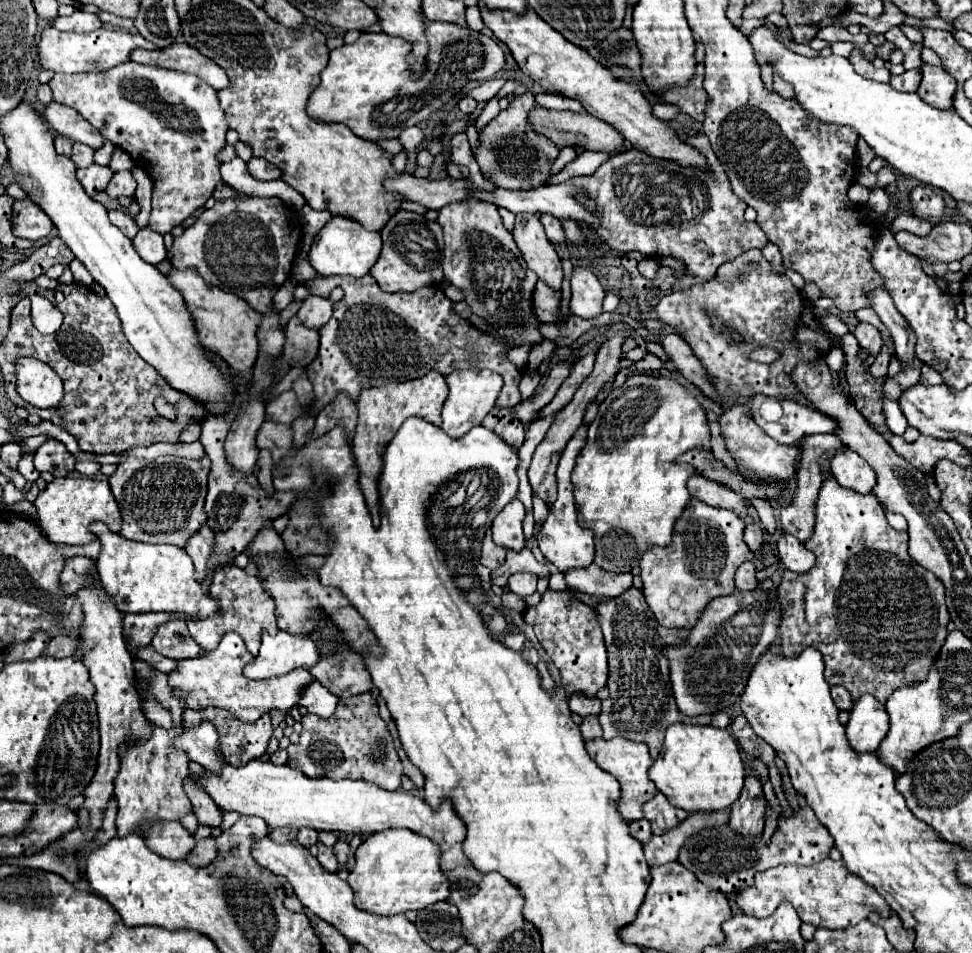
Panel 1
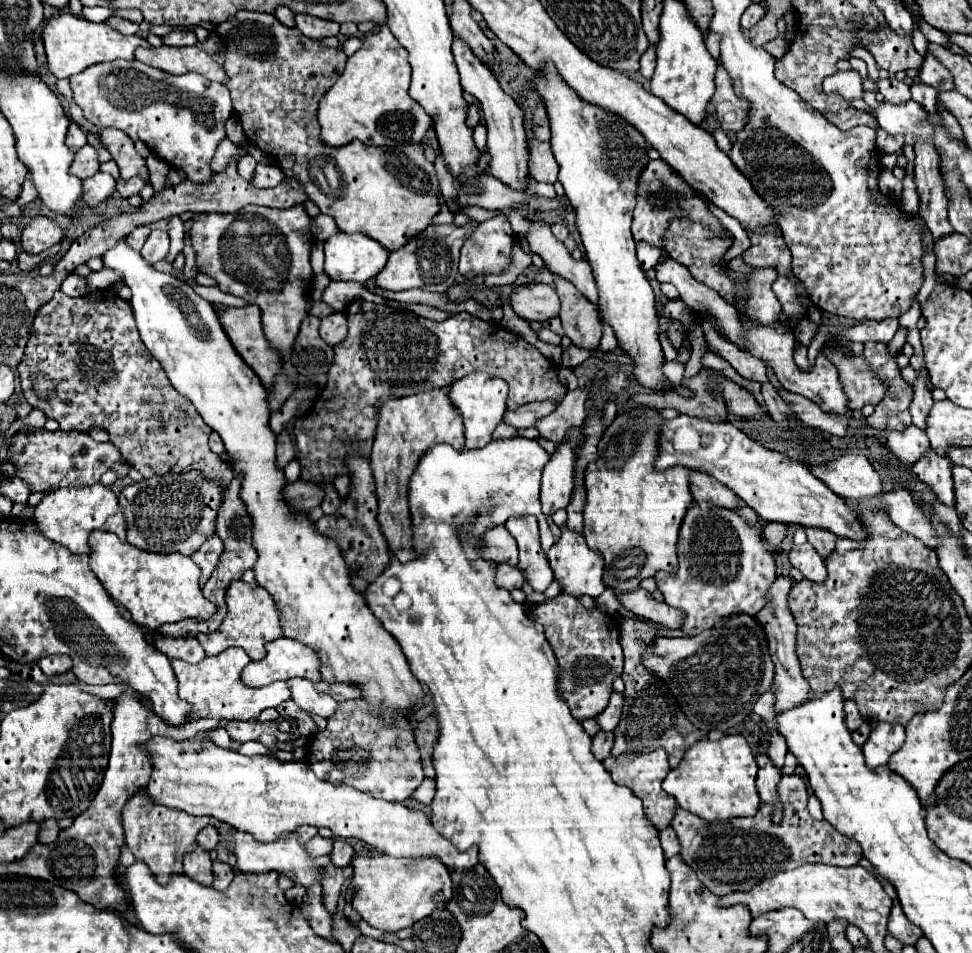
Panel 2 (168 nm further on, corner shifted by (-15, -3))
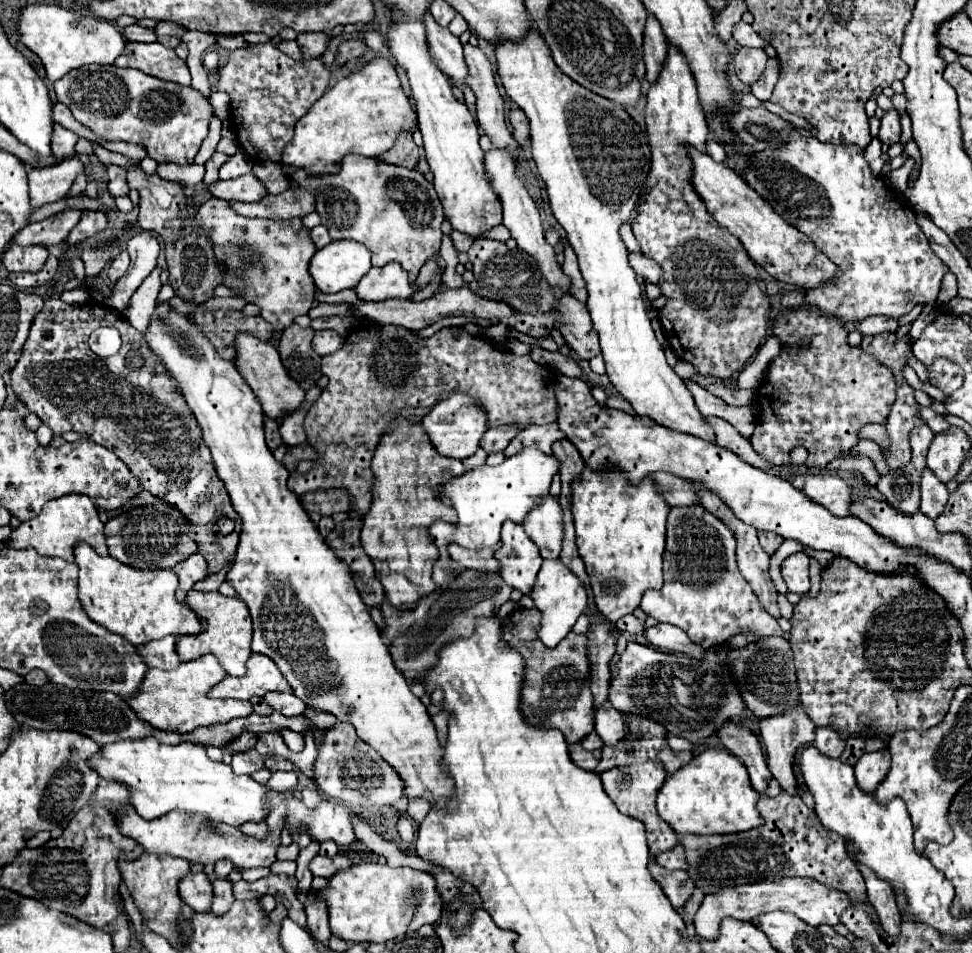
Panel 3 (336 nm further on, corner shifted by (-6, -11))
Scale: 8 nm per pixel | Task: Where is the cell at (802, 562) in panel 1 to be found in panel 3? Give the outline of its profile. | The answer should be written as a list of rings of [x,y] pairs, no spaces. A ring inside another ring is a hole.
[[[798,551],[784,559],[782,563],[782,577],[788,585],[788,591],[806,595],[810,591],[810,579],[808,579],[808,555]]]

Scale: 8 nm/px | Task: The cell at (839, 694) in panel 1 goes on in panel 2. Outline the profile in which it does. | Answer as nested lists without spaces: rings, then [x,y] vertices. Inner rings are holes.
[[[845,701],[845,723],[847,723],[847,729],[853,733],[859,729],[859,725],[863,723],[863,717],[859,715],[859,709],[853,701]]]

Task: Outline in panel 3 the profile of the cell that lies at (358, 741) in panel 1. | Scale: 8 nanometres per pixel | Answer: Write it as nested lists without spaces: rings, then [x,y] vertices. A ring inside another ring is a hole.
[[[336,723],[326,731],[318,747],[318,757],[314,761],[314,783],[318,791],[330,799],[346,803],[374,803],[374,805],[394,805],[404,793],[404,781],[396,769],[386,763],[378,751],[364,743],[350,723]]]

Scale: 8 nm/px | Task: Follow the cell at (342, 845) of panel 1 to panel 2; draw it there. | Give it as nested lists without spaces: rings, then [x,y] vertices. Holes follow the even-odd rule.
[[[339,837],[333,839],[333,849],[329,857],[331,857],[331,863],[335,863],[335,867],[347,867],[353,859],[353,853],[355,853],[353,847],[345,839],[339,839]]]

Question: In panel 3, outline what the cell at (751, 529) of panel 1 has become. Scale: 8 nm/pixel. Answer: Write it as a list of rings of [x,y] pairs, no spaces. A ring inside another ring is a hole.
[[[758,533],[758,539],[760,539],[760,545],[762,545],[762,549],[766,551],[766,553],[770,553],[770,555],[774,555],[776,553],[776,549],[782,545],[782,537],[780,535],[774,535],[774,533]]]

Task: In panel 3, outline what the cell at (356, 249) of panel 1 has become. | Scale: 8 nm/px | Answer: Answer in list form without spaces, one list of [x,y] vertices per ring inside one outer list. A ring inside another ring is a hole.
[[[332,241],[310,261],[310,275],[322,293],[354,289],[370,271],[370,251],[356,241]]]

